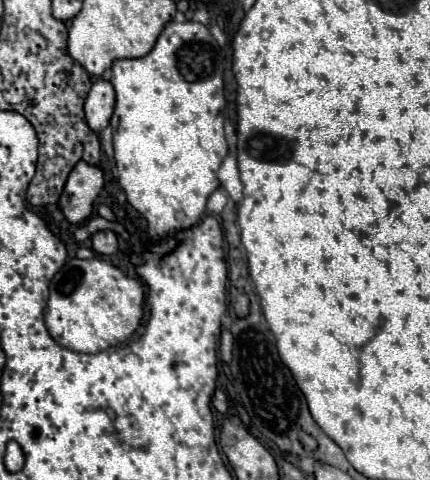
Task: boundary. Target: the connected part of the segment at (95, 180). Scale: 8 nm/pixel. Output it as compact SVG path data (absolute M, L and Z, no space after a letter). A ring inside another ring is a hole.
M78 161L70 171L64 191L60 195L60 207L70 223L84 223L92 215L92 203L104 185L102 171L86 161Z

